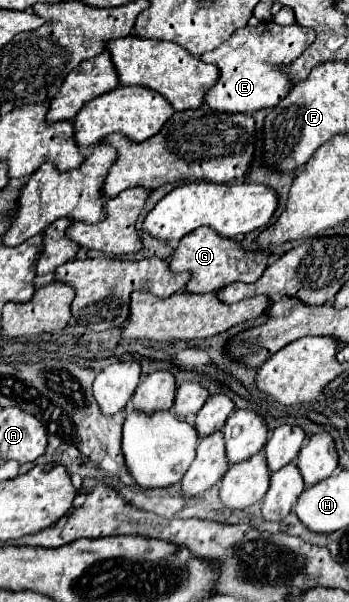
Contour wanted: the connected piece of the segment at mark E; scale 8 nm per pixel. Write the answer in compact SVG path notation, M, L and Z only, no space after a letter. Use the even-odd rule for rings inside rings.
M259 23L257 27L243 27L237 33L233 33L223 45L219 45L213 51L207 51L201 55L201 61L205 63L213 63L219 69L219 79L215 83L213 89L209 89L203 97L203 105L207 105L213 111L221 111L221 113L253 113L257 109L265 109L265 107L275 107L279 105L279 101L289 93L291 83L289 77L275 69L275 63L291 63L293 59L297 59L307 45L311 45L315 39L315 31L309 27L301 27L301 25L289 25L289 27L281 27L277 23Z

